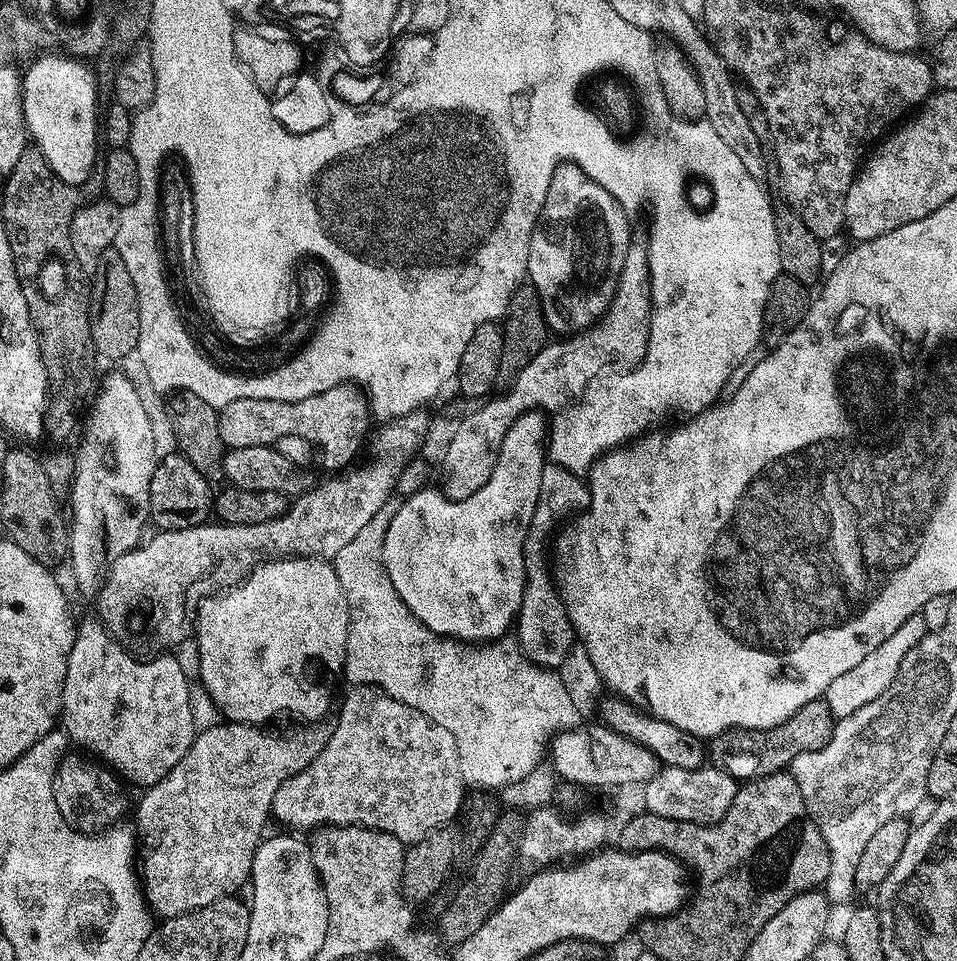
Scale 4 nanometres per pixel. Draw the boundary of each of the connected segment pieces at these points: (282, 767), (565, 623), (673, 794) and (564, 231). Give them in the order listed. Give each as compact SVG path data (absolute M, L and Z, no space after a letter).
M328 722L312 724L309 728L296 728L293 730L292 736L279 736L276 732L267 732L269 730L267 727L255 724L219 723L212 724L209 728L201 727L197 731L194 742L190 746L190 750L186 750L182 762L178 762L178 766L174 766L174 770L170 770L170 774L166 774L166 778L162 778L157 784L147 785L143 789L144 797L141 798L140 805L136 808L136 828L140 831L140 840L138 836L138 872L142 877L142 891L149 909L160 918L187 916L189 912L196 912L199 908L209 908L224 896L236 894L243 884L245 887L249 883L256 847L259 846L265 835L264 827L267 826L268 820L270 824L274 794L278 794L282 782L286 782L289 776L306 770L306 766L310 766L310 762L314 762L318 758L318 754L322 754L326 742L330 742L332 733L332 724Z
M549 463L542 474L542 490L538 498L538 506L534 518L528 527L528 537L524 543L524 565L526 566L526 586L522 594L522 606L520 614L516 617L514 625L514 639L524 655L525 660L531 664L537 664L540 668L559 669L560 663L566 658L566 654L570 653L574 645L574 633L572 623L566 614L566 610L562 606L562 598L560 597L560 589L557 588L554 579L553 569L550 567L550 552L544 549L544 543L548 540L548 535L552 532L552 527L556 524L556 516L568 516L575 508L583 509L590 499L589 489L581 480L581 477L575 472L566 470L562 466Z
M705 766L694 770L661 767L660 771L654 773L642 786L642 792L644 792L643 807L662 818L674 818L695 824L713 824L714 821L724 817L726 810L730 810L730 802L734 802L737 787L737 780L719 766Z
M565 162L556 167L530 242L527 279L540 291L544 321L557 337L584 332L608 313L622 262L633 243L628 220L629 213L612 193L598 186L577 164Z

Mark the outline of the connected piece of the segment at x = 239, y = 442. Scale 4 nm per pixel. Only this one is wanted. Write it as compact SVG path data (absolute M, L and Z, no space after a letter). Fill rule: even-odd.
M355 383L339 384L330 390L322 390L322 394L314 394L310 398L302 398L294 402L285 400L267 400L266 398L238 398L238 402L230 402L219 409L220 429L222 440L228 448L241 448L242 446L262 446L271 444L275 446L279 440L287 436L306 438L317 449L324 451L324 464L328 468L344 470L347 465L360 452L364 444L364 435L368 432L370 421L370 400Z

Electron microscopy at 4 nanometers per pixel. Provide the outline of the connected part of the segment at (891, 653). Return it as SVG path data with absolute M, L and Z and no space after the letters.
M920 614L906 618L906 622L902 622L902 626L898 626L898 630L894 630L894 634L890 634L890 638L886 638L886 642L882 642L882 646L878 646L878 650L874 650L866 658L862 658L862 662L858 662L858 666L846 670L846 674L842 674L840 677L834 678L834 682L830 682L822 699L833 717L843 718L854 714L854 710L862 710L862 706L866 706L866 702L874 702L874 698L878 698L878 694L882 694L886 690L886 686L890 686L890 682L894 682L894 678L898 674L898 666L902 666L902 658L906 658L906 654L910 654L910 650L914 650L914 646L918 646L918 642L925 634L924 618Z

